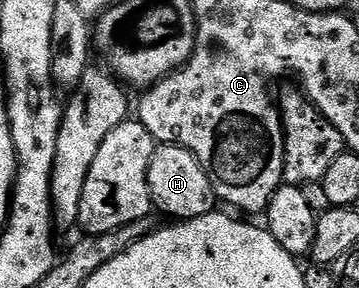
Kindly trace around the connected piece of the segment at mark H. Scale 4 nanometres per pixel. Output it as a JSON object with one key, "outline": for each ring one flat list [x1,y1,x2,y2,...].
{"outline":[[176,143,158,146,147,169,147,185,153,198,153,206,159,212,170,215,170,220,184,221,210,215,219,200,203,165,185,147]]}

